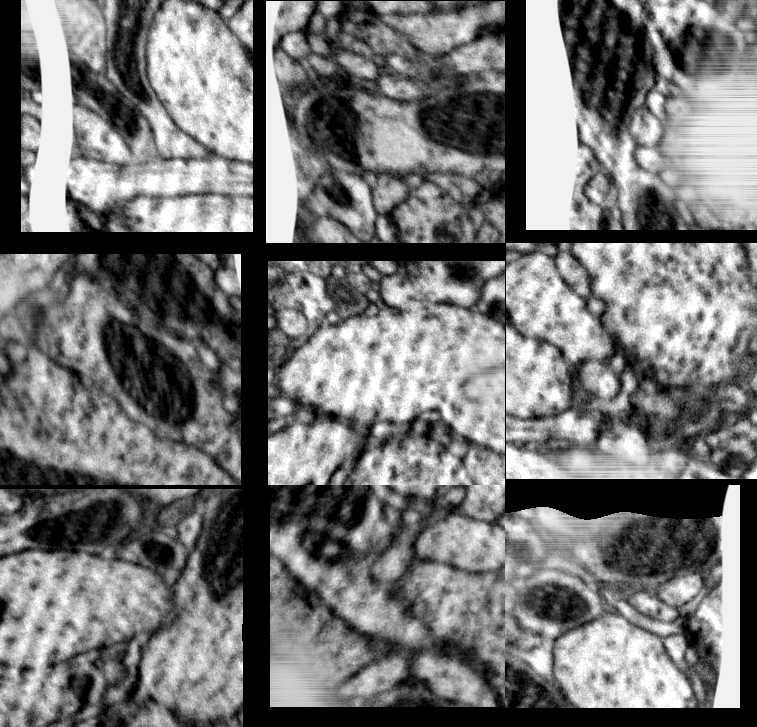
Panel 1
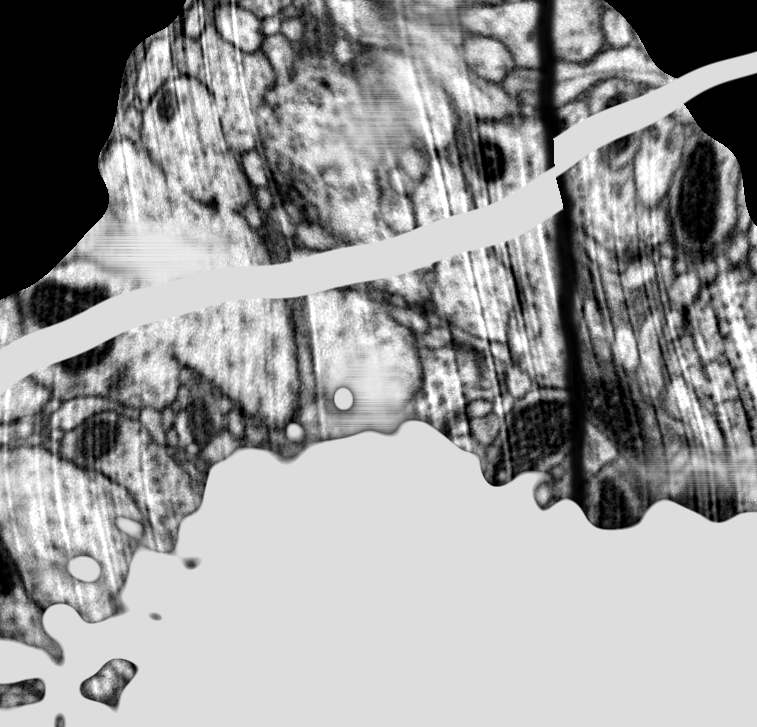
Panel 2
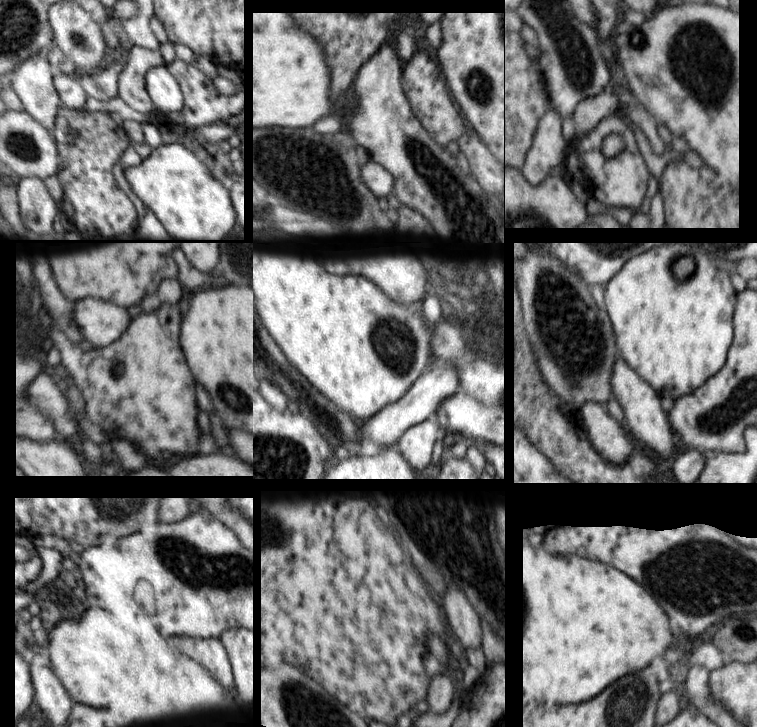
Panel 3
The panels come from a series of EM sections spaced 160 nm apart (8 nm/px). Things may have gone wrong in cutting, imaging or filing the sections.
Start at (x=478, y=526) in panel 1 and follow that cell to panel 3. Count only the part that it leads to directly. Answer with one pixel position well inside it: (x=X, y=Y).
(x=642, y=408)

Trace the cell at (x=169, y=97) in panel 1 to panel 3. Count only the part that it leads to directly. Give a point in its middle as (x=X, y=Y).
(x=349, y=342)

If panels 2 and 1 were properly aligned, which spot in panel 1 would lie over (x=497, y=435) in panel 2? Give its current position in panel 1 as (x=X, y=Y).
(x=679, y=190)

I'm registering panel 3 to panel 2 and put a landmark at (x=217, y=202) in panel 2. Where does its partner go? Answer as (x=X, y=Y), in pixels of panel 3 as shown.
(x=101, y=724)

